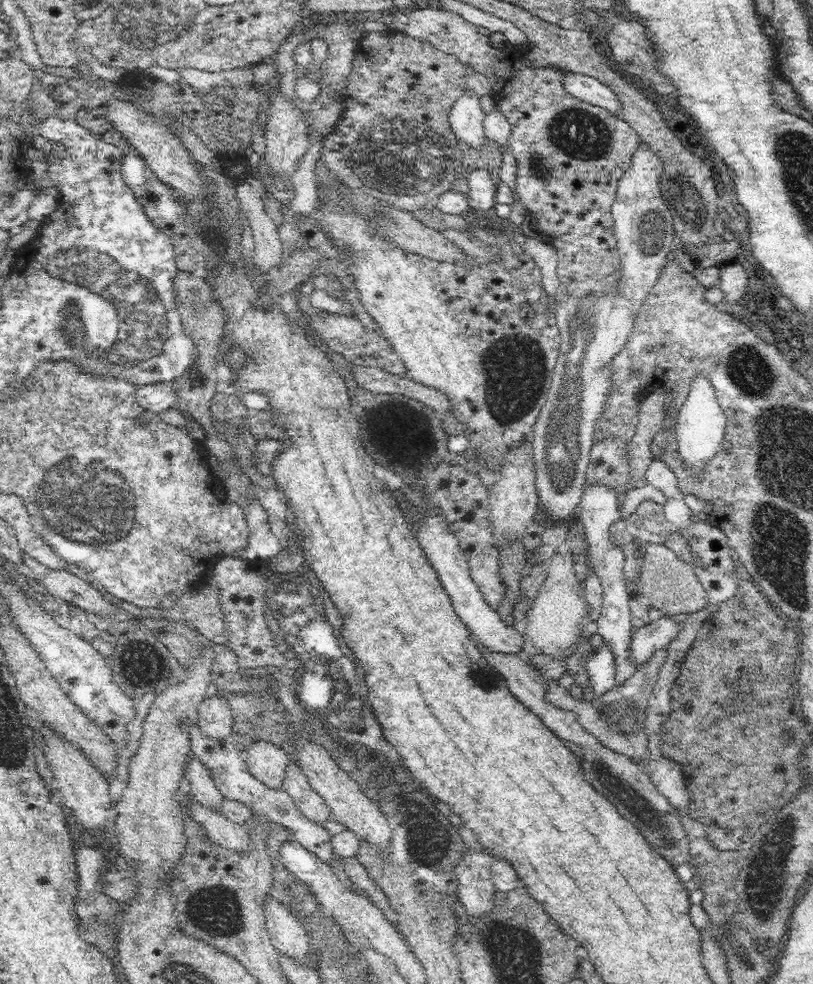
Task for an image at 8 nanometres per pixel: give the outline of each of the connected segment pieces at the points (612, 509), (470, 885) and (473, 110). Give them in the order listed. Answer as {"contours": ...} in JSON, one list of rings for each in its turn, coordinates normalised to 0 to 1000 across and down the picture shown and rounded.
{"contours":[[[[720,492],[715,512],[711,516],[711,536],[715,537],[722,547],[724,556],[723,574],[727,586],[731,591],[737,592],[742,598],[742,614],[734,631],[736,644],[742,647],[744,652],[750,655],[756,671],[756,697],[765,697],[786,678],[775,669],[775,652],[780,646],[780,639],[776,632],[774,604],[769,589],[769,564],[763,556],[756,554],[750,545],[750,540],[765,527],[760,518],[761,512],[758,499],[753,499],[740,492]]],[[[594,861],[589,865],[585,862],[574,862],[573,868],[568,870],[568,874],[566,874],[561,881],[561,890],[563,893],[562,909],[576,931],[600,929],[603,923],[608,921],[608,909],[613,905],[608,897],[603,894],[603,883],[608,875],[609,872]]],[[[576,89],[556,109],[552,123],[561,137],[561,141],[572,144],[579,149],[581,153],[585,153],[595,162],[595,150],[599,142],[593,122],[598,117],[590,109],[589,98]]]]}

